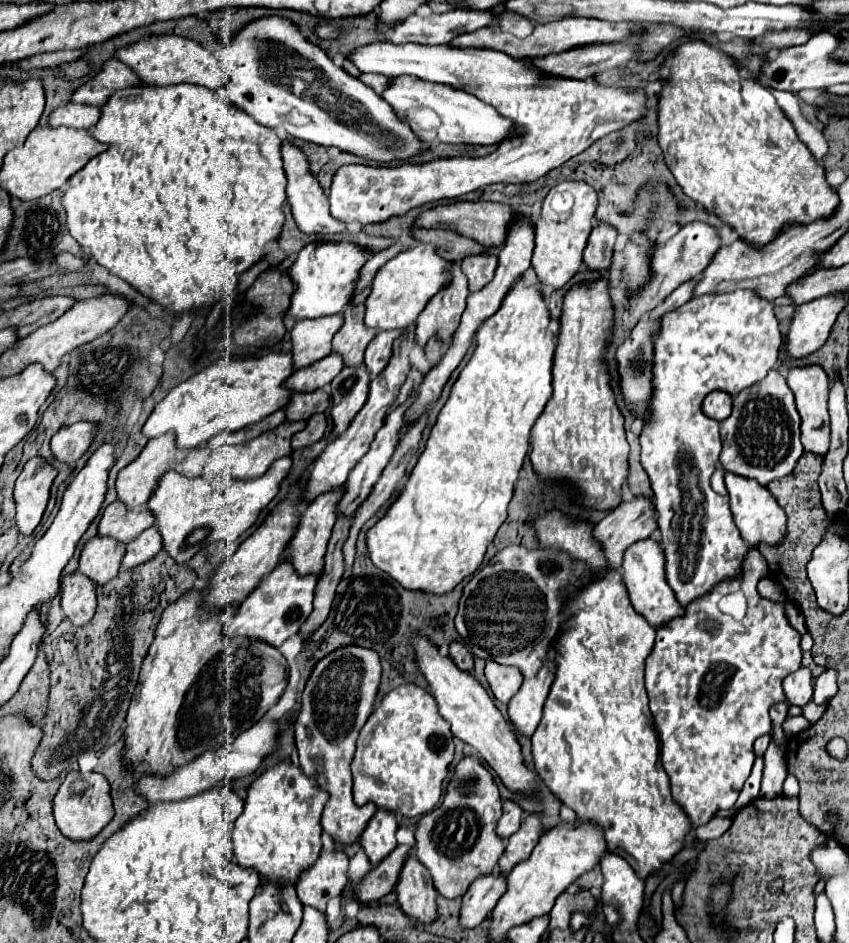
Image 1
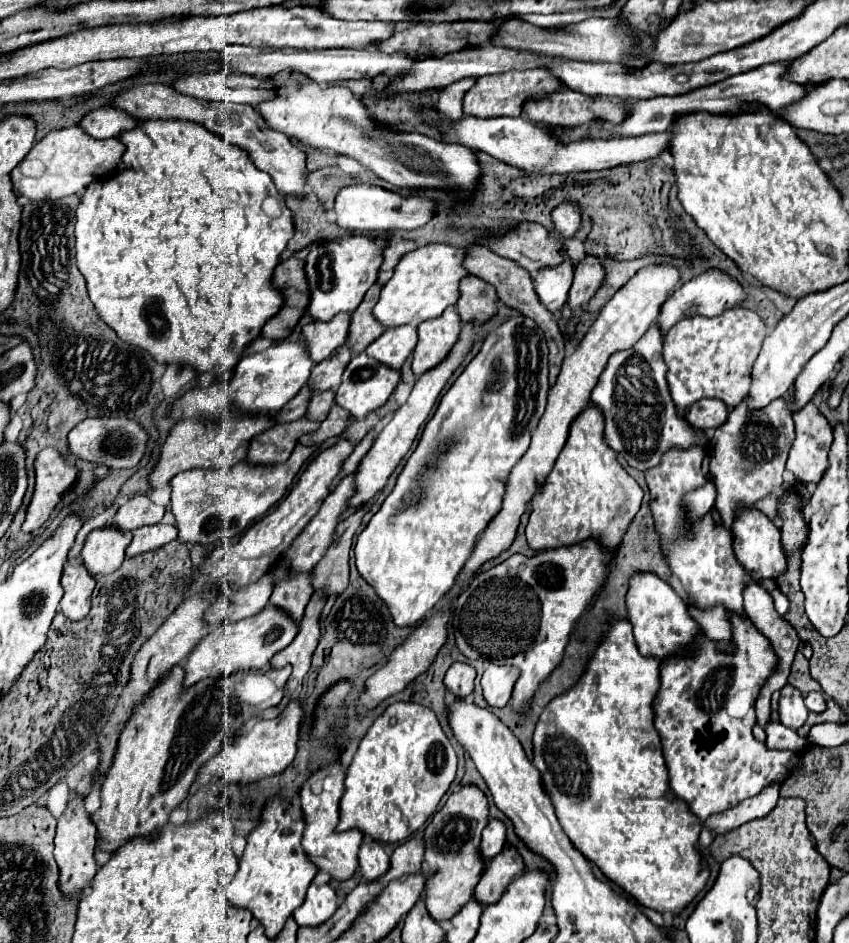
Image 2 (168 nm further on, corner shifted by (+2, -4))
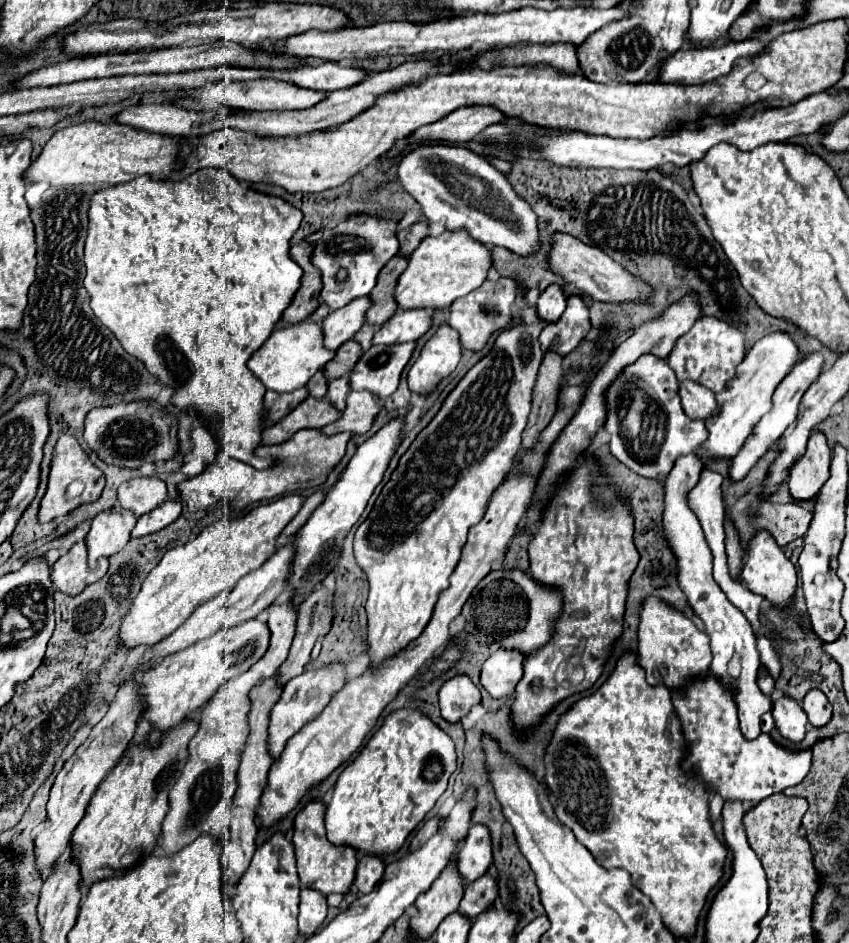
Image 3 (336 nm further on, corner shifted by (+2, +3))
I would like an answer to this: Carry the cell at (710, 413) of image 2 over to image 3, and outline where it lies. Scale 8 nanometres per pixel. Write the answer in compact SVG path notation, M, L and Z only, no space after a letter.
M687 380L687 384L679 384L679 396L685 414L695 420L709 418L717 408L715 394L701 384L691 384L691 380Z

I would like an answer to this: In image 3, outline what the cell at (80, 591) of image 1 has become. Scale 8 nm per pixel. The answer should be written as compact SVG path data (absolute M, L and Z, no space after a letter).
M77 542L77 544L73 544L73 548L65 556L61 556L53 564L53 582L55 582L57 590L75 596L85 586L103 578L107 574L107 568L109 568L109 560L99 558L97 570L89 570L87 546L85 546L85 542Z

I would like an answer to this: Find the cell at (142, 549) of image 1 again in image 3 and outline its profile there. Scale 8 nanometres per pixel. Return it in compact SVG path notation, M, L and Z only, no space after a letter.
M165 500L161 506L157 506L155 510L147 512L145 516L141 516L131 532L133 538L141 538L153 532L159 532L161 528L165 528L167 524L171 524L173 520L179 518L183 504L177 500Z

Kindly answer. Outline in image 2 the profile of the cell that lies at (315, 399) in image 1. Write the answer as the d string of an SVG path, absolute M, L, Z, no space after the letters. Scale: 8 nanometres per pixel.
M323 391L323 393L315 393L307 405L307 419L311 421L323 421L329 407L333 405L333 397L335 397L335 391Z

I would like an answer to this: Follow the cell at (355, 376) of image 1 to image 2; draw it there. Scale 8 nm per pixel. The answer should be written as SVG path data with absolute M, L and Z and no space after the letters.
M365 353L355 355L343 373L343 381L335 393L335 403L345 411L349 411L351 419L363 419L367 413L381 407L389 399L389 395L397 387L397 381L399 381L399 371L391 371L389 367L377 363Z

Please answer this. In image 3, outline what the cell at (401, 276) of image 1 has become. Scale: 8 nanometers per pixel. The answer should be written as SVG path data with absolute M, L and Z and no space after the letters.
M445 230L439 236L427 236L417 250L409 258L407 270L401 274L395 300L401 308L447 308L457 298L467 296L475 288L479 288L487 280L487 272L493 264L491 250L471 238L469 232L463 230Z

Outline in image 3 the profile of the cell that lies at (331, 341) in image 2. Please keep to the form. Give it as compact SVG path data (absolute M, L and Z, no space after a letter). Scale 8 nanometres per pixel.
M363 296L363 300L353 300L351 304L329 312L323 320L325 346L329 350L337 350L343 342L351 340L359 328L367 322L367 308L371 306L371 298Z

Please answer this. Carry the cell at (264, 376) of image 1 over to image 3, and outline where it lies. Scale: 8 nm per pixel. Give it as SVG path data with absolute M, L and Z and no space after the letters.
M303 320L289 328L275 330L271 338L251 356L249 370L263 382L265 388L275 392L293 392L307 384L307 380L325 364L335 358L335 350L327 350L323 344L323 328L311 320Z

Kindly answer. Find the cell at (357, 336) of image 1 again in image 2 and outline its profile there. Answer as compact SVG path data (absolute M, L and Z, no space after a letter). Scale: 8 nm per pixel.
M375 285L371 287L371 291L367 291L367 295L363 297L363 303L351 313L351 325L349 325L349 337L345 341L347 349L353 355L359 355L365 351L365 347L369 343L373 343L383 331L385 327L381 327L375 317L371 315L371 309L375 307L377 299L379 299L379 291L381 287Z

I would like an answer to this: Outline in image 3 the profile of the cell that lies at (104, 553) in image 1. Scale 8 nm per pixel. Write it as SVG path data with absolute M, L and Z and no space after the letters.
M113 506L97 514L91 522L91 530L85 538L89 560L95 562L101 556L113 556L119 552L131 538L131 530L137 518L133 512L125 512L121 506Z

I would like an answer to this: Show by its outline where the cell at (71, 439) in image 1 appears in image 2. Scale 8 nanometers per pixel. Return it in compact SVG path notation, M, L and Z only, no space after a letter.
M95 417L95 419L85 419L79 425L75 425L67 439L69 439L69 453L73 453L75 457L81 457L91 463L103 463L115 469L121 469L121 467L125 469L125 467L135 467L139 459L143 457L147 433L131 419Z

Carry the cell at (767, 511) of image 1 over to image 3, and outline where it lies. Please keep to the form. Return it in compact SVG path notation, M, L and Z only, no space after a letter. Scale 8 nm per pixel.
M761 530L761 532L755 534L755 538L749 544L747 562L745 562L745 568L743 568L743 580L753 594L763 596L765 600L769 600L777 608L787 608L787 606L791 606L793 596L795 596L797 570L789 562L789 558L783 554L783 550L777 546L777 542L769 536L769 532Z

